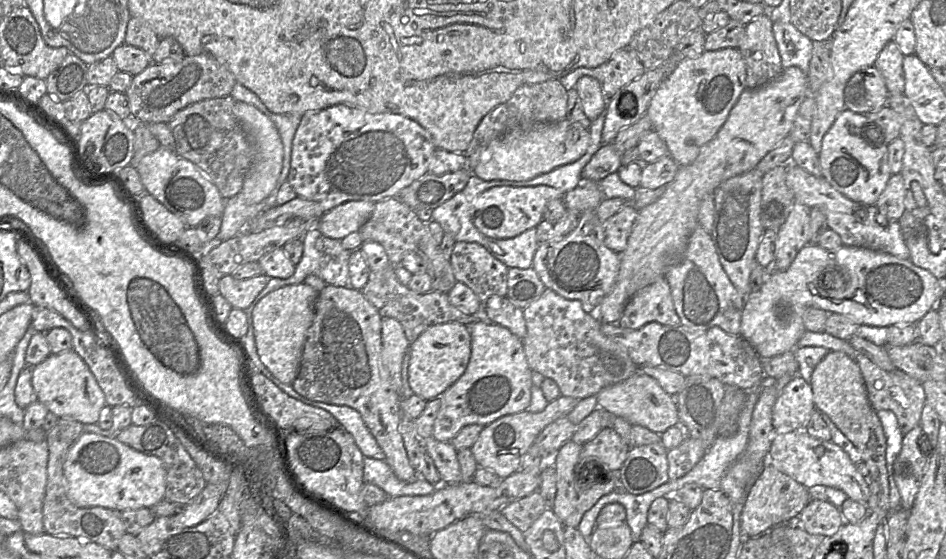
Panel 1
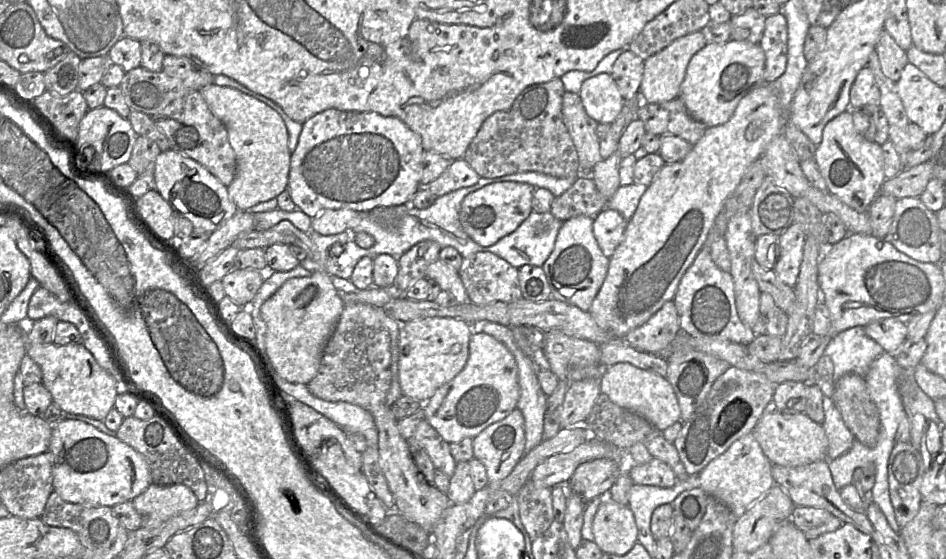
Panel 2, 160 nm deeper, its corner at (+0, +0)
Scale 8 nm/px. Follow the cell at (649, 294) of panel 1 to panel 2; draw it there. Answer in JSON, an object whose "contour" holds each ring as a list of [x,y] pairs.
{"contour":[[[673,300],[666,301],[644,324],[626,334],[626,342],[644,352],[663,353],[681,331]]]}

